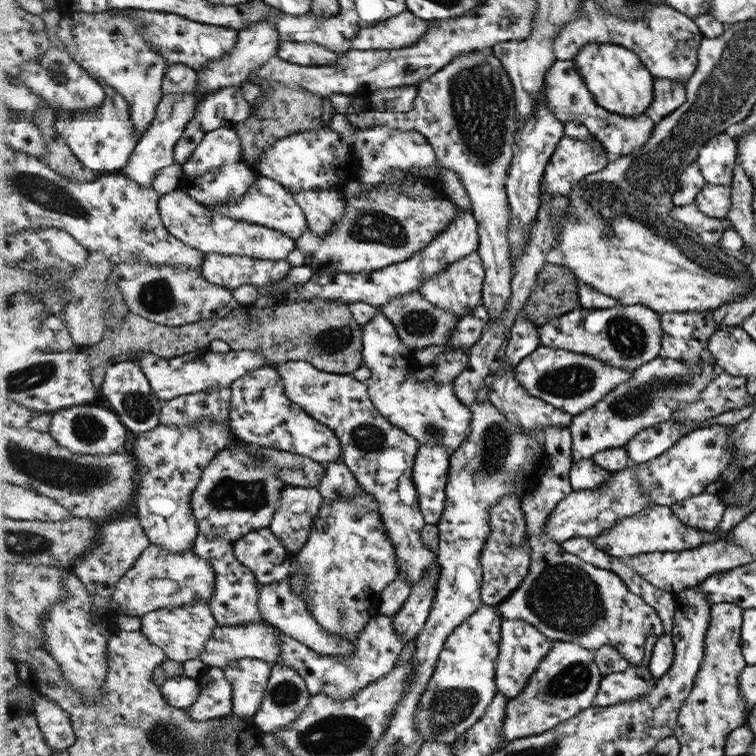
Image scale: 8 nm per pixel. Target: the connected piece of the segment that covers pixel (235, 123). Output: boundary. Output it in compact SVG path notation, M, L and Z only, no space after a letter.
M228 86L218 90L216 94L204 98L204 102L198 106L196 118L190 122L189 128L185 131L184 137L176 146L175 161L180 165L186 165L192 156L196 153L196 149L207 138L207 134L222 128L237 129L240 123L250 118L252 115L252 105L244 98L242 86Z

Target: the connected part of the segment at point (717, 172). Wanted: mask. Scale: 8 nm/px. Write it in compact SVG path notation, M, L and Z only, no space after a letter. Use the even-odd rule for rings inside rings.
M725 132L717 138L706 140L700 150L699 168L706 183L731 186L738 161L738 143Z

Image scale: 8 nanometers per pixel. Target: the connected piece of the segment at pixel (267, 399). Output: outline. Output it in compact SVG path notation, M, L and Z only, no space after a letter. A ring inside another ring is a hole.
M266 364L259 369L252 370L247 376L236 381L232 385L232 390L231 426L239 441L245 441L252 445L256 444L256 446L264 446L264 448L276 448L276 450L298 454L323 464L326 462L341 461L342 445L340 445L336 433L327 426L320 424L316 419L311 418L306 412L302 411L300 406L294 404L286 396L282 377L274 367Z

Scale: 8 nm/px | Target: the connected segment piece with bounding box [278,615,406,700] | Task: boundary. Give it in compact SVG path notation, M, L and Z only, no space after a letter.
M381 615L371 618L368 622L367 628L360 636L359 646L351 656L322 655L284 634L281 635L281 643L283 652L278 663L294 668L307 683L308 691L312 696L324 694L335 700L348 700L374 682L387 677L395 669L398 657L406 645L406 639L399 634L392 617Z

